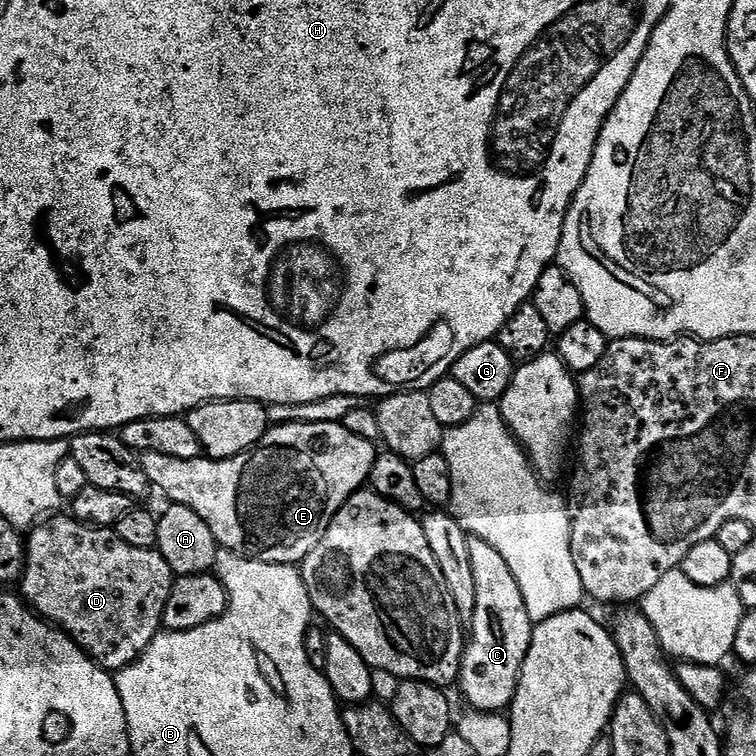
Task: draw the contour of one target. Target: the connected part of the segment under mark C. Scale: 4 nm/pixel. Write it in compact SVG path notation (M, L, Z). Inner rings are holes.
M469 535L470 562L478 598L470 621L470 635L460 660L458 689L468 699L467 707L477 712L503 713L516 697L520 671L532 645L534 622L526 610L518 578L514 578L506 558L482 538Z

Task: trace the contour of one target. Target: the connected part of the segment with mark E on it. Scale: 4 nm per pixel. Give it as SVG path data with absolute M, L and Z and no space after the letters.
M302 422L269 427L268 433L253 448L234 458L187 460L170 458L170 454L145 452L140 456L140 465L155 491L157 488L165 492L172 504L194 510L194 514L210 526L221 549L247 556L249 560L296 566L308 557L318 542L322 542L326 526L330 526L341 506L368 484L368 475L378 455L376 447L373 441L350 434L343 423Z

